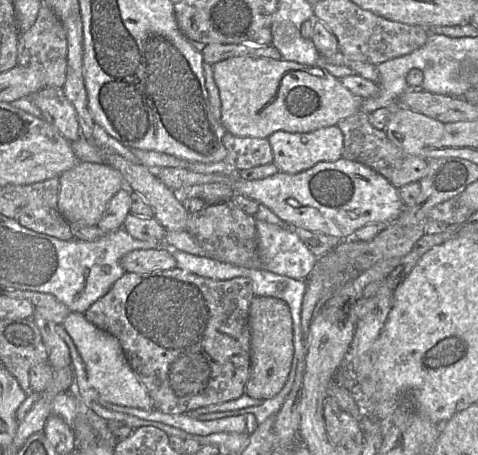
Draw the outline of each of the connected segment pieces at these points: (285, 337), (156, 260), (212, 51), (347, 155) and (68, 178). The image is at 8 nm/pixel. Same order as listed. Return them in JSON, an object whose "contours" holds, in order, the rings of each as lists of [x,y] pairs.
{"contours":[[[[254,296],[249,310],[251,365],[245,394],[262,400],[277,395],[284,387],[294,354],[293,320],[288,304],[274,297]]],[[[168,247],[131,251],[122,257],[120,264],[128,273],[152,273],[176,268],[176,260]]],[[[211,43],[205,45],[202,51],[203,62],[211,66],[227,58],[239,56],[271,58],[274,60],[282,59],[279,51],[272,45]]],[[[359,111],[337,125],[343,134],[342,158],[361,163],[372,168],[385,177],[395,188],[399,189],[409,183],[419,182],[426,174],[428,160],[407,154],[394,145],[384,130],[373,127],[369,121],[369,114]]],[[[78,162],[59,176],[57,210],[69,223],[97,226],[111,198],[126,187],[119,171],[106,164]]]]}

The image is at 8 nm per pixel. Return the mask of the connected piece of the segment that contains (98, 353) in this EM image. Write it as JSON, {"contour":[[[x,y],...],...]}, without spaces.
{"contour":[[[71,312],[61,326],[72,338],[84,362],[88,381],[107,401],[123,406],[154,409],[146,388],[131,368],[119,340],[88,322],[84,314]]]}

